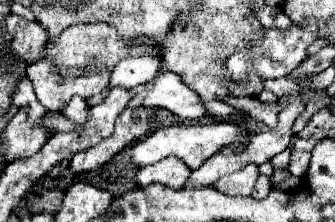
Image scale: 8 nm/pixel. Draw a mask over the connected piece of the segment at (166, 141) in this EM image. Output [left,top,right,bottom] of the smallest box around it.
[131,122,249,170]

